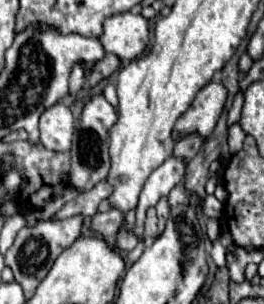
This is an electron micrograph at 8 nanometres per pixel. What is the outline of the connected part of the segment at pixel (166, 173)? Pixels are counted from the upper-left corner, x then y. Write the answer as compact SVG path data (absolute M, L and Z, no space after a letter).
M169 157L165 163L161 163L145 181L143 191L139 195L139 205L137 205L137 223L135 223L135 235L143 237L143 221L145 221L145 211L153 205L157 205L157 201L165 195L169 195L169 191L179 185L183 181L185 175L185 163L181 159Z

